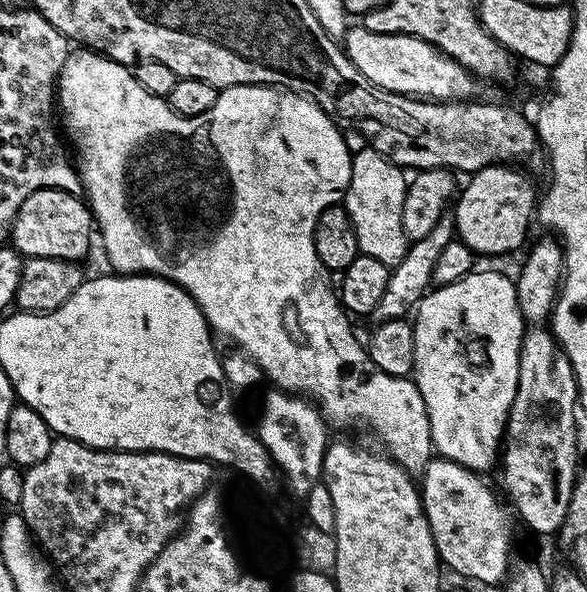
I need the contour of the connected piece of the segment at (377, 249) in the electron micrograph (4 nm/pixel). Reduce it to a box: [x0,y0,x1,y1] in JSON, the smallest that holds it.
[343,146,409,269]

